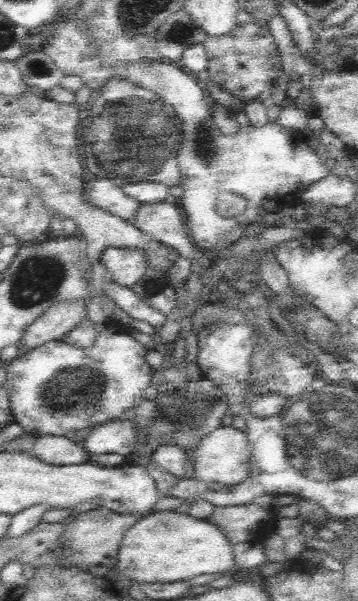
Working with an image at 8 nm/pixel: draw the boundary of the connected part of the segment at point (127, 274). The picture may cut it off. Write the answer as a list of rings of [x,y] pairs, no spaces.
[[[109,248],[103,252],[101,256],[101,264],[107,268],[109,276],[113,278],[115,284],[125,286],[125,288],[133,288],[143,274],[149,270],[149,262],[145,256],[145,250],[137,250],[137,248]]]

